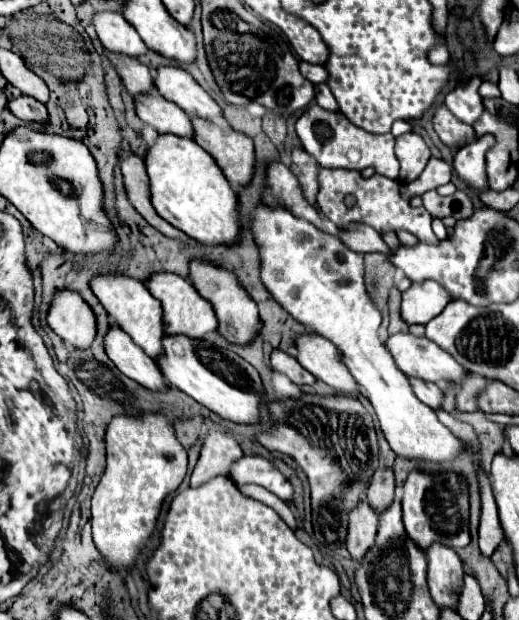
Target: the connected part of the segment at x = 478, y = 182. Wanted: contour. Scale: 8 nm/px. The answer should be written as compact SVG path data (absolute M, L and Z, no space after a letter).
M482 136L474 144L464 146L456 156L454 156L454 170L458 176L474 190L486 190L488 188L486 176L486 150L494 144L492 136Z

